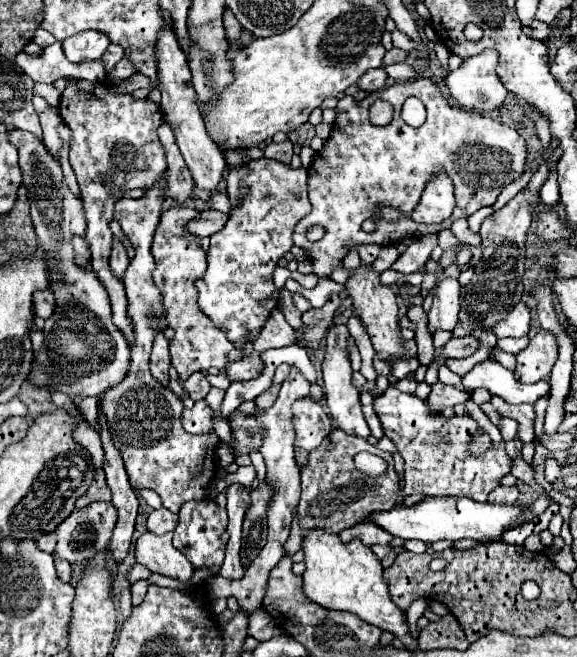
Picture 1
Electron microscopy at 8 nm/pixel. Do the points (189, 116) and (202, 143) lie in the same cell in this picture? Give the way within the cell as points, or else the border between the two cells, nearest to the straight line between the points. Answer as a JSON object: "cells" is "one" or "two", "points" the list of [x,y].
{"cells":"one","points":[[197,130]]}

